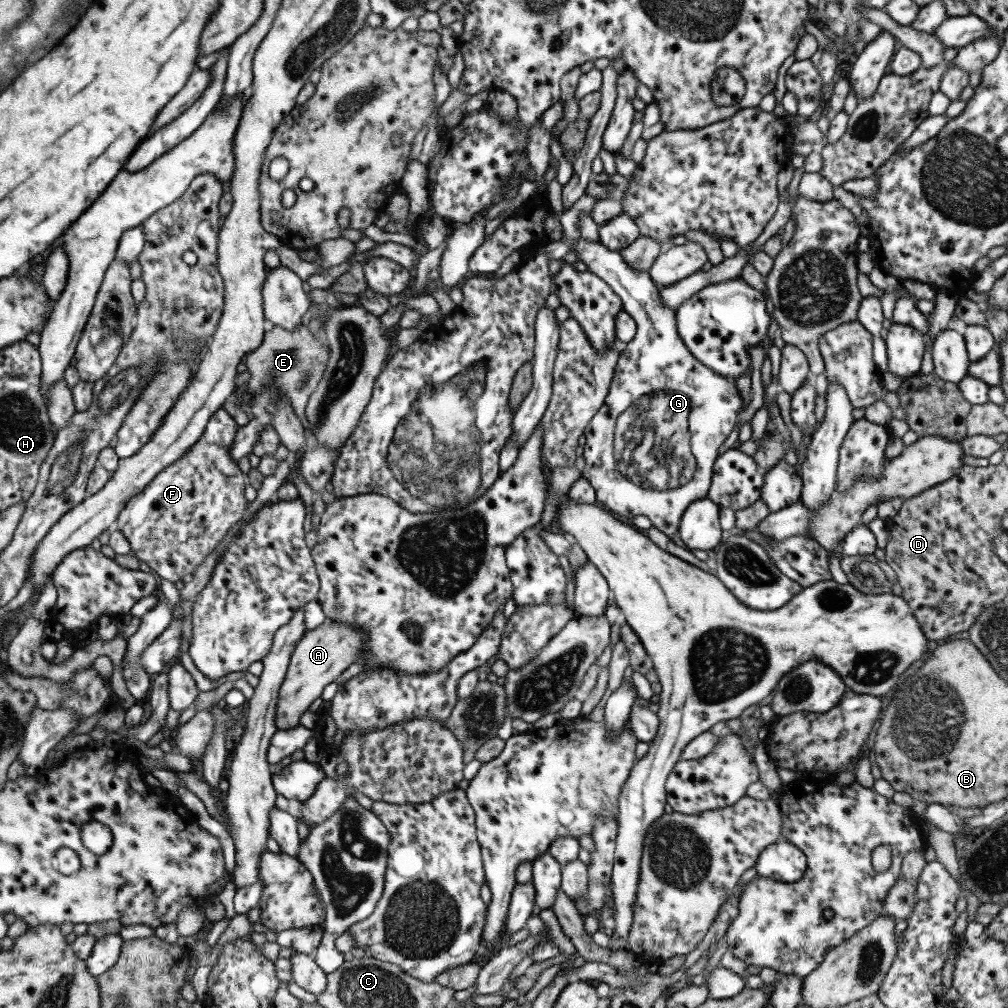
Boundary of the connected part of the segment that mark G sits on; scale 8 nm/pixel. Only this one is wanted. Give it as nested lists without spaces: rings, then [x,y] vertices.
[[[580,236],[578,242],[572,244],[570,250],[576,251],[578,260],[586,263],[588,271],[593,272],[610,285],[610,288],[622,299],[622,310],[627,312],[636,321],[637,325],[636,336],[628,343],[626,350],[619,354],[619,360],[605,402],[590,419],[585,430],[586,443],[583,446],[584,454],[582,454],[582,457],[586,460],[586,467],[582,470],[582,477],[590,480],[590,484],[594,487],[594,493],[596,493],[596,503],[598,505],[606,508],[612,514],[626,516],[628,520],[634,518],[634,516],[638,516],[638,514],[644,514],[644,516],[648,516],[653,526],[658,528],[660,532],[664,532],[666,536],[672,538],[678,532],[680,520],[686,508],[695,500],[700,500],[708,494],[711,486],[713,467],[715,461],[719,458],[720,446],[726,442],[726,438],[728,438],[728,435],[737,424],[738,413],[742,407],[742,396],[738,394],[734,380],[726,379],[722,375],[716,374],[716,372],[707,368],[690,353],[690,350],[685,346],[681,335],[678,333],[675,310],[666,307],[662,303],[662,299],[660,299],[660,290],[662,290],[662,287],[654,283],[648,271],[638,271],[638,269],[630,267],[624,260],[624,257],[622,257],[621,251],[610,250],[602,243],[590,242],[582,236]]]

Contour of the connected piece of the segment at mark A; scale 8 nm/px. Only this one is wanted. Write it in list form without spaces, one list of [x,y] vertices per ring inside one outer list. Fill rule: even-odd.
[[[326,619],[323,624],[313,630],[306,630],[302,640],[298,641],[290,658],[289,667],[280,685],[280,696],[276,703],[276,717],[274,726],[277,730],[296,729],[300,726],[300,716],[316,698],[320,698],[322,690],[338,682],[340,675],[350,664],[356,662],[362,655],[362,645],[366,643],[366,636],[362,628],[352,624]]]

